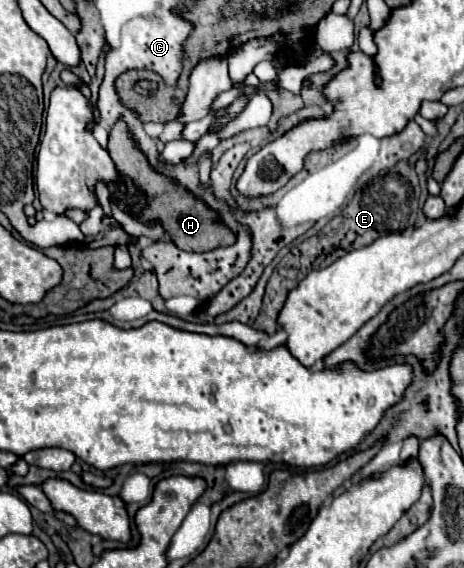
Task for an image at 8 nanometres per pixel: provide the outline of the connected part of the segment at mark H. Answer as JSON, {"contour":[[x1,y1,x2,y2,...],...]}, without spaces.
{"contour":[[124,122,114,124,114,128,110,132,110,140,108,140,108,154,112,156,112,162,116,164,116,170,120,172,120,180,130,178,136,184,136,188,144,188,144,194,148,196,148,208,144,208,144,212,140,212,140,216,132,216,134,220,142,222,144,226,162,224,166,240,172,240,180,250,208,252,218,246,228,246,234,242,234,234,230,230,226,230,222,224,214,222,212,210,208,210,200,200,190,196,186,190,182,190,180,186,170,182,168,178,156,174,148,166,144,154,130,140]]}

